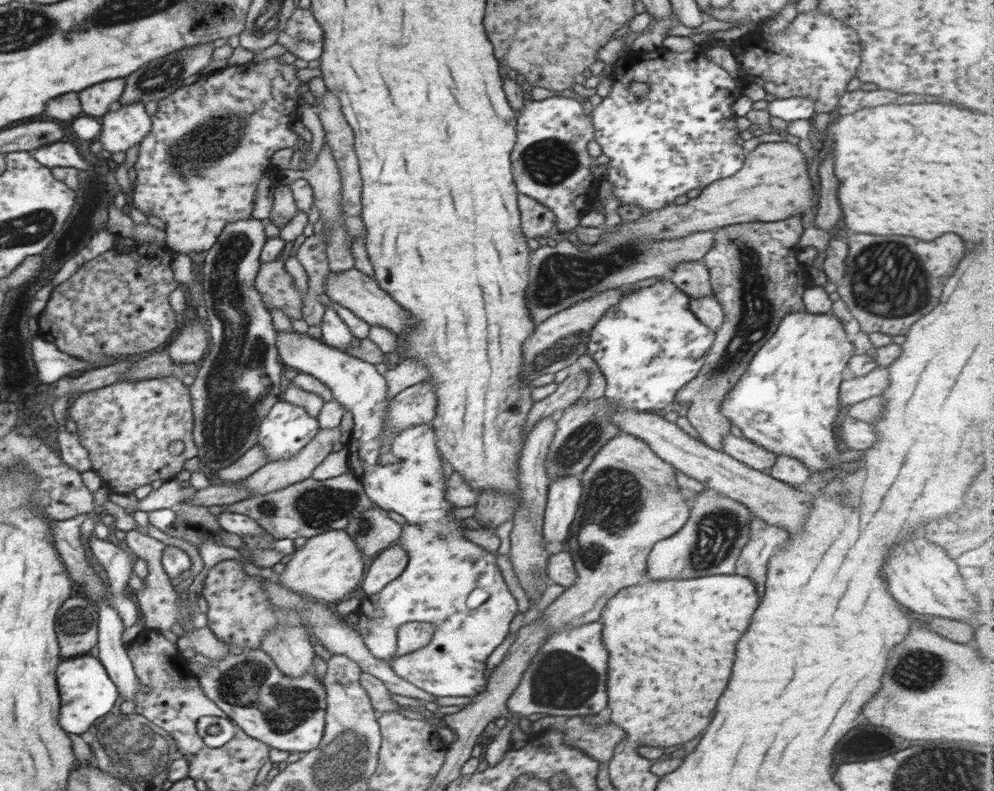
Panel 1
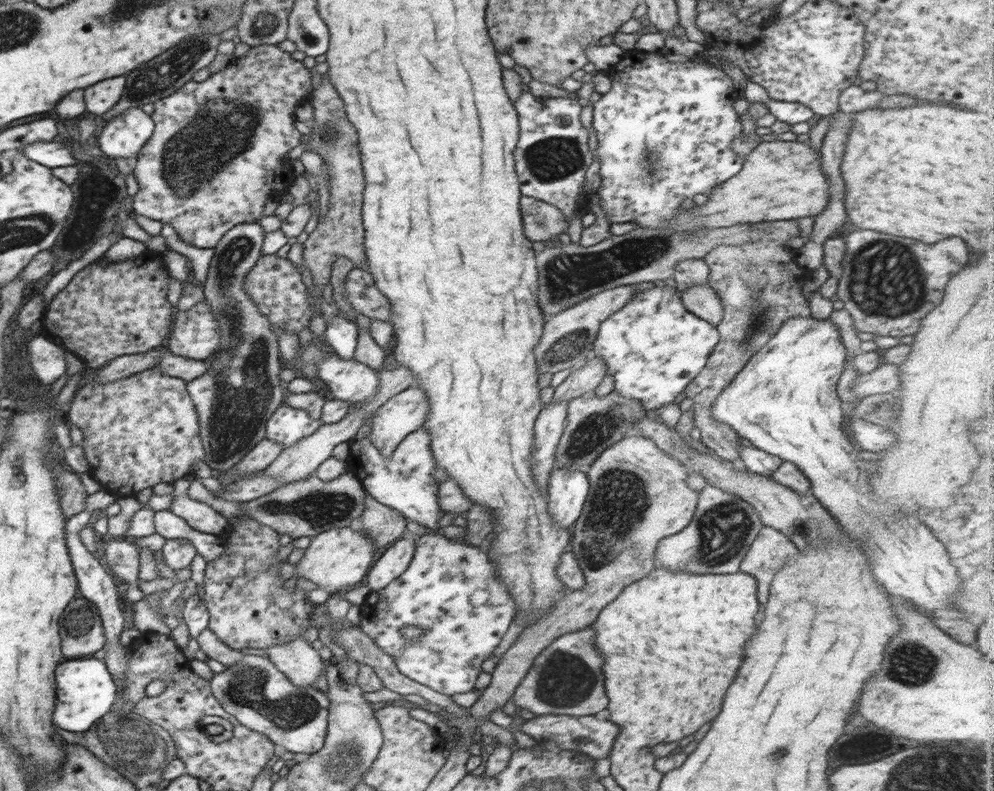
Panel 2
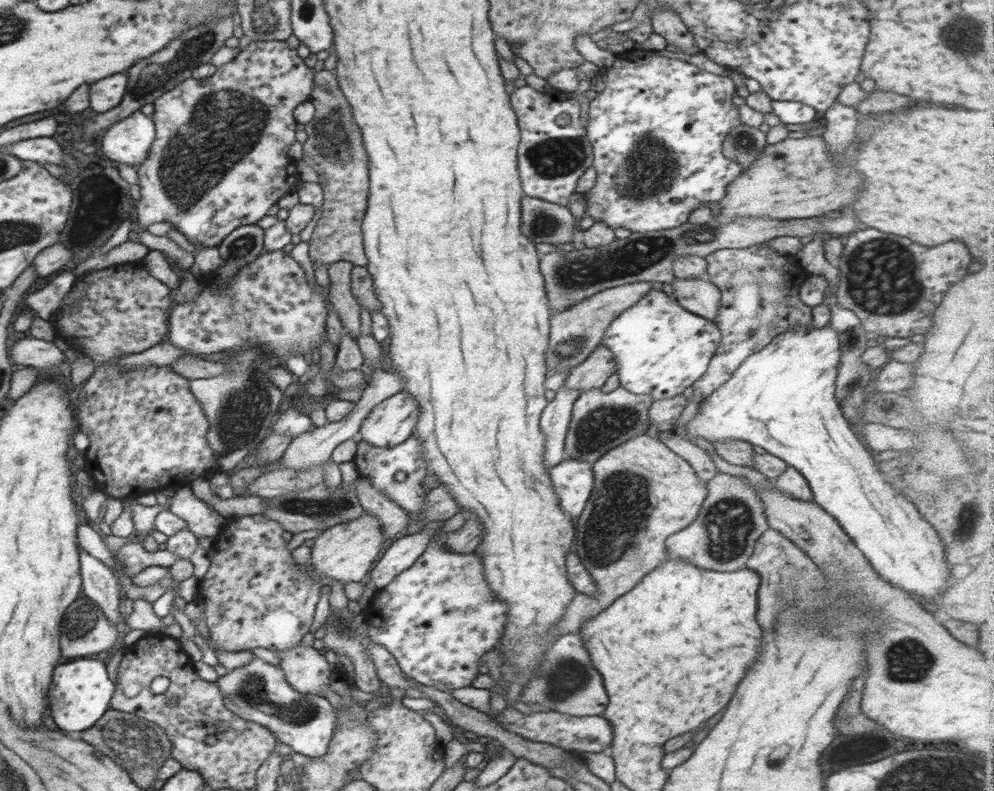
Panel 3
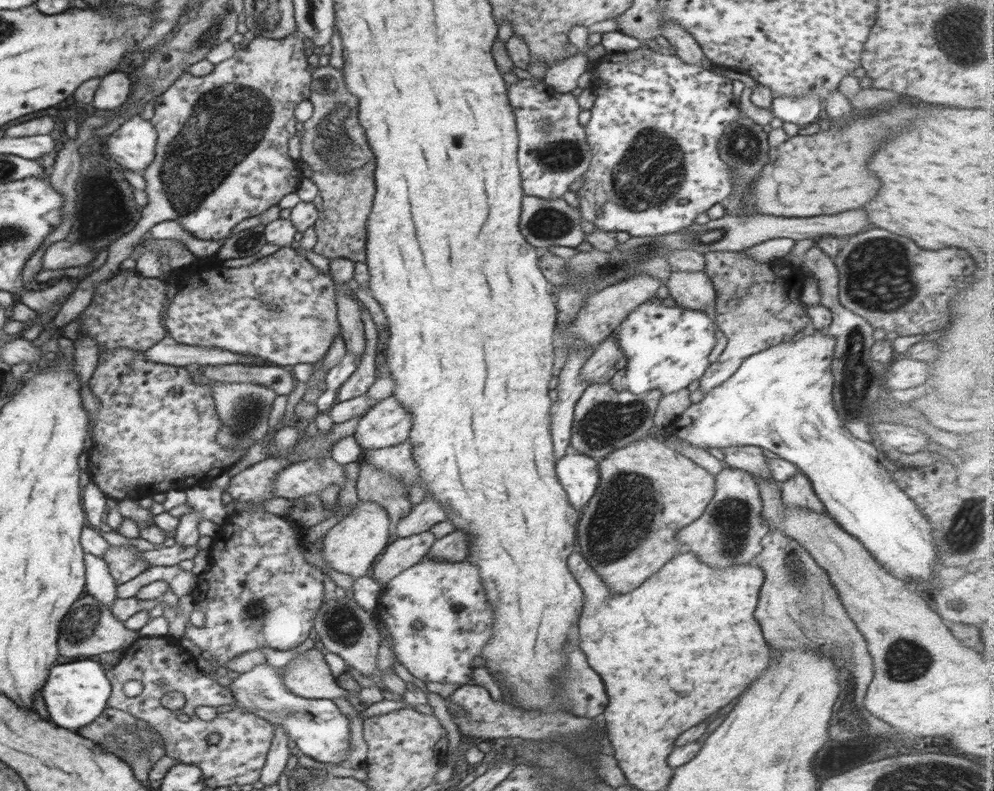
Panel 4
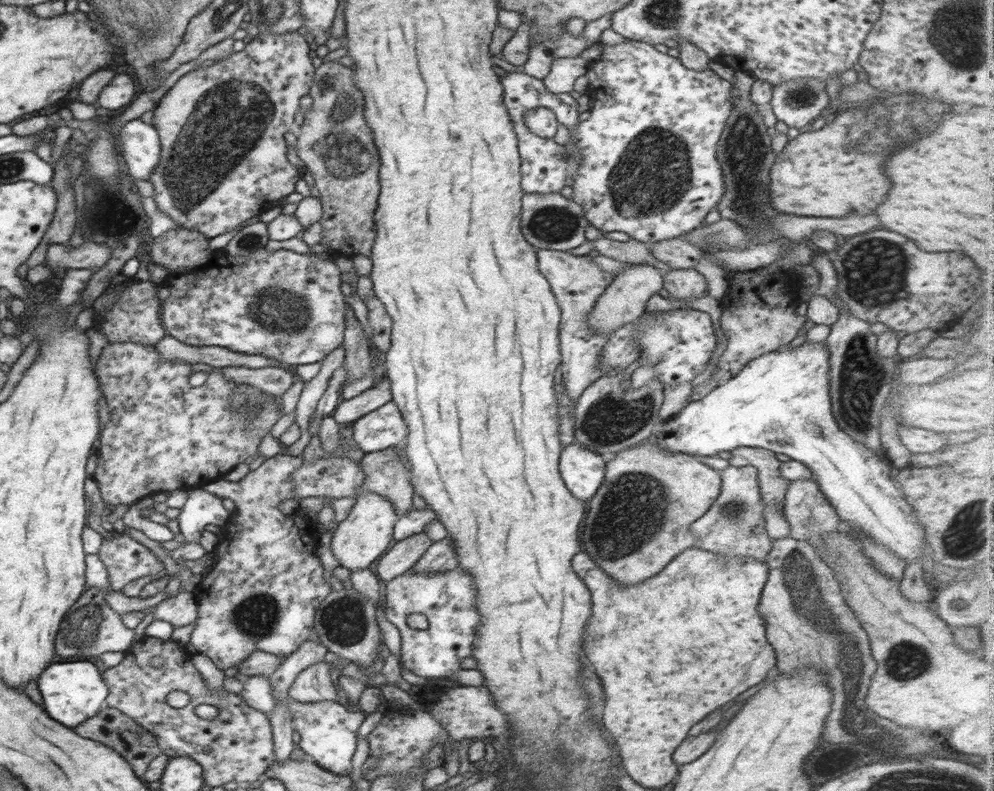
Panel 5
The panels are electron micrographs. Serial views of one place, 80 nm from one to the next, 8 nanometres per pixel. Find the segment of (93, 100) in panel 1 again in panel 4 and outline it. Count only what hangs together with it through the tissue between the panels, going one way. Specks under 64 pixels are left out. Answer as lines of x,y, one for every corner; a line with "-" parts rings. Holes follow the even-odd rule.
114,71
114,74
102,78
91,105
98,110
117,109
127,102
131,88
130,78
122,72

